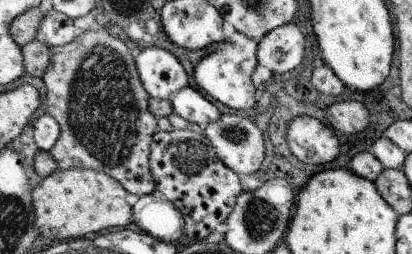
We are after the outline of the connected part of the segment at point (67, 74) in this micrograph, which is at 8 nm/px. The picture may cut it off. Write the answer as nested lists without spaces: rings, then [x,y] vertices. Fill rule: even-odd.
[[[106,29],[83,31],[66,45],[50,48],[50,65],[42,79],[47,84],[46,105],[59,123],[60,137],[49,151],[60,170],[83,167],[110,175],[128,193],[142,197],[155,191],[156,184],[150,173],[150,147],[154,134],[159,131],[157,117],[149,110],[149,93],[138,77],[134,57],[127,43],[110,35]]]

